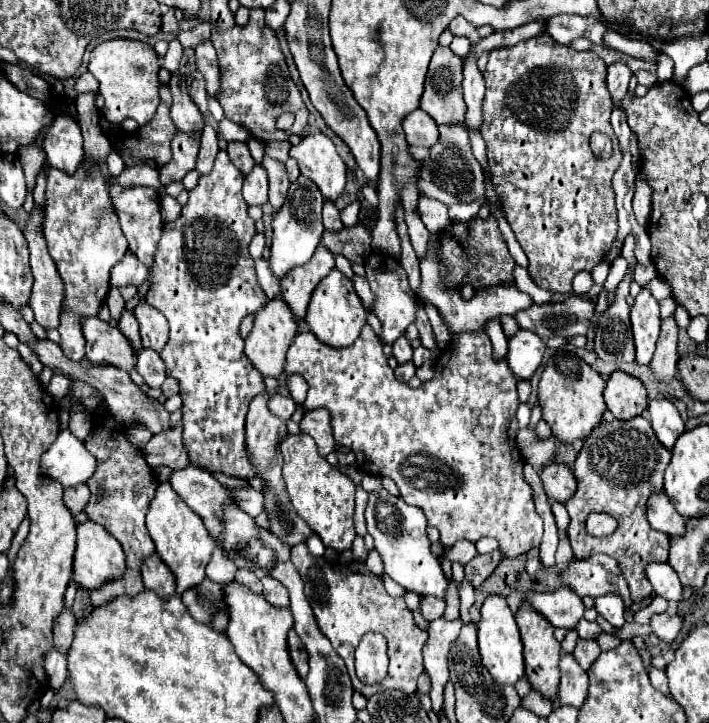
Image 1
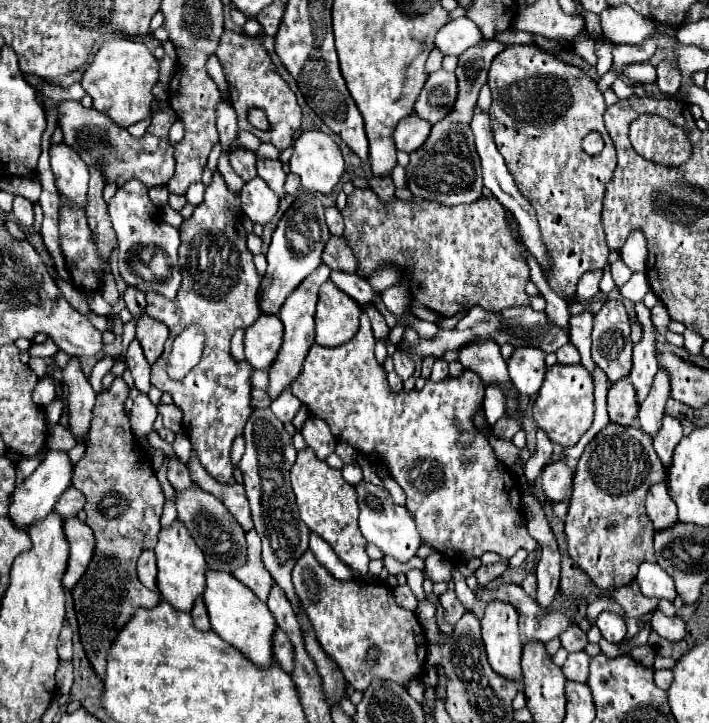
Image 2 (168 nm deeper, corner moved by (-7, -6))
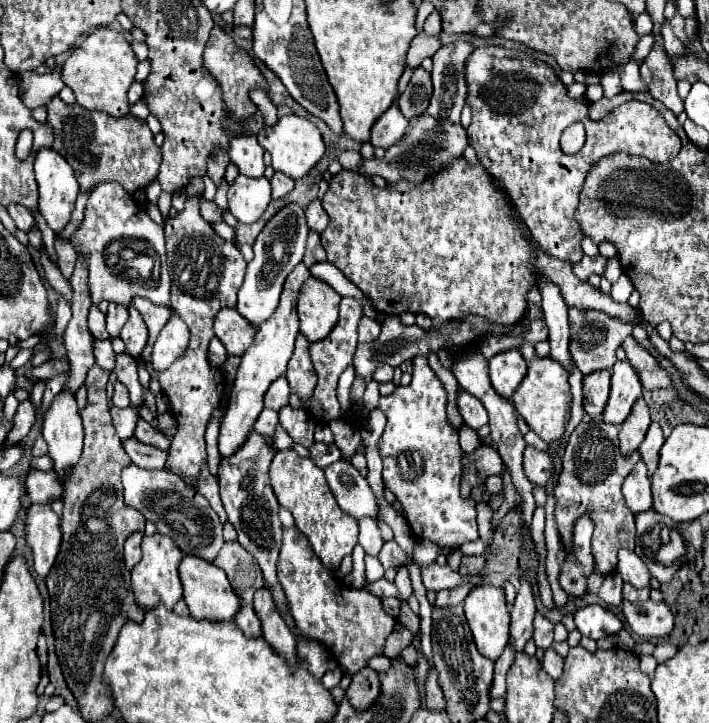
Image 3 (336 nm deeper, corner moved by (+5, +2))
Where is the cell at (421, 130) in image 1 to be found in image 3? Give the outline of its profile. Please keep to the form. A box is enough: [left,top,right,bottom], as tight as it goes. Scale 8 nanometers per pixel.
[370,104,408,148]

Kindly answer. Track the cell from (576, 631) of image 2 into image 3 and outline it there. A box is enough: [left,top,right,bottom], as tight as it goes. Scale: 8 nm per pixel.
[532,614,554,650]

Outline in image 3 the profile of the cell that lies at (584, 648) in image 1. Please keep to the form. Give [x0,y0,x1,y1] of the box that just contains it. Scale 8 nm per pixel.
[542,648,564,680]

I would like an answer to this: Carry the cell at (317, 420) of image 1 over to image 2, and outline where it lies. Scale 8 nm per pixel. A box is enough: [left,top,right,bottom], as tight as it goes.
[302,416,336,460]

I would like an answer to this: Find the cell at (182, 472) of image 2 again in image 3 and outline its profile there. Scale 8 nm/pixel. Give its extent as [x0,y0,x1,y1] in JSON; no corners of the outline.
[122,438,166,470]

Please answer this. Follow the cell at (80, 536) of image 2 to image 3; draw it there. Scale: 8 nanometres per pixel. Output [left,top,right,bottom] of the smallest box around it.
[24,504,60,578]

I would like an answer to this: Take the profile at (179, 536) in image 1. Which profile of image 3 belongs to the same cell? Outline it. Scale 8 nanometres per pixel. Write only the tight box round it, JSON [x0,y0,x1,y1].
[132,534,182,610]

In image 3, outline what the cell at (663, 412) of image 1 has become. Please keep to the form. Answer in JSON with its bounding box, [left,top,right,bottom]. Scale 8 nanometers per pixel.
[638,422,664,476]

